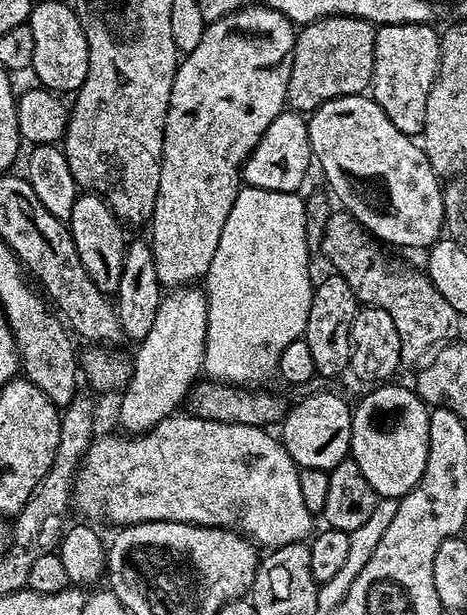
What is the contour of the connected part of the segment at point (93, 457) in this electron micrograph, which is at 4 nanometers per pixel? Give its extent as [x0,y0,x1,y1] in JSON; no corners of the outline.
[73,414,315,550]

